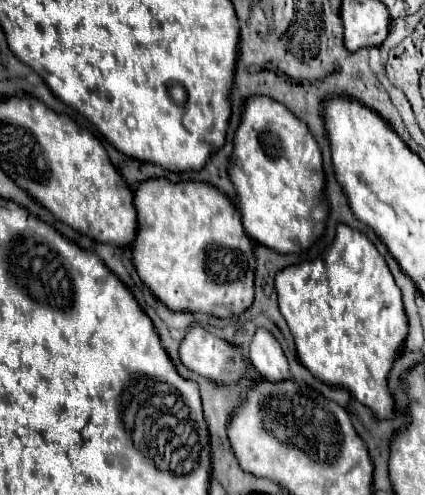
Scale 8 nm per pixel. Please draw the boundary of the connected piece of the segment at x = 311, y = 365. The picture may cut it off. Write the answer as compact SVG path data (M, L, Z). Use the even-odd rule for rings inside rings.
M339 225L333 245L319 261L305 261L285 267L275 277L279 309L295 337L297 357L313 377L327 385L347 389L359 403L369 407L375 419L395 417L395 397L389 389L389 373L407 337L407 315L401 291L377 247L361 231Z

